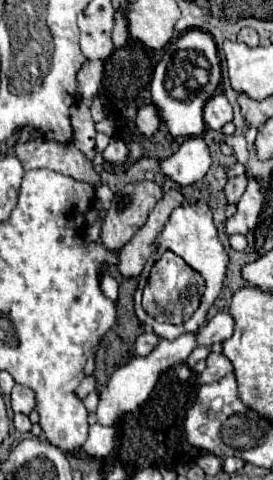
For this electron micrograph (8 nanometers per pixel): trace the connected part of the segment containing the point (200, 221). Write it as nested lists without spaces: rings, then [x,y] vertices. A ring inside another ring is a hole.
[[[196,203],[196,205],[182,205],[182,207],[176,207],[166,223],[166,227],[162,229],[160,237],[158,237],[158,251],[148,258],[142,273],[138,277],[138,287],[134,294],[134,310],[138,319],[145,325],[150,325],[162,339],[176,339],[180,337],[182,333],[188,333],[188,331],[196,331],[198,327],[204,325],[206,321],[206,313],[208,309],[212,307],[214,299],[220,295],[222,291],[222,285],[224,285],[224,277],[226,277],[226,267],[228,267],[228,255],[218,239],[218,231],[212,223],[212,211],[206,203]],[[170,249],[172,253],[176,253],[178,257],[182,257],[188,265],[192,265],[192,269],[196,269],[204,281],[206,281],[206,289],[204,289],[204,297],[200,301],[200,309],[196,309],[196,313],[192,315],[192,321],[186,321],[182,325],[173,325],[169,323],[156,321],[154,318],[150,317],[142,308],[142,294],[143,288],[147,284],[150,271],[153,265],[160,259],[160,255]]]

